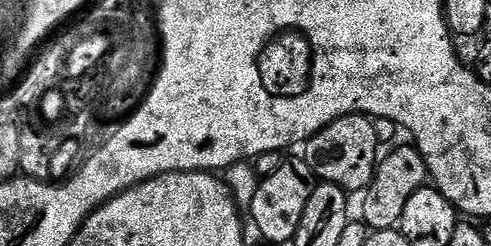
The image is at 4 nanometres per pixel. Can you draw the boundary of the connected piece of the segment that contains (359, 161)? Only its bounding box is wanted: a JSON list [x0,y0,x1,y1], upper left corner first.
[303,113,379,195]

